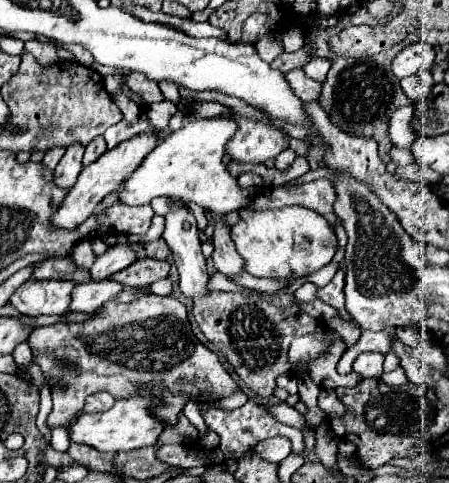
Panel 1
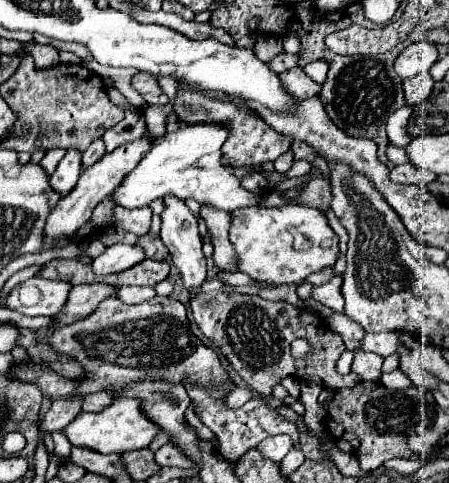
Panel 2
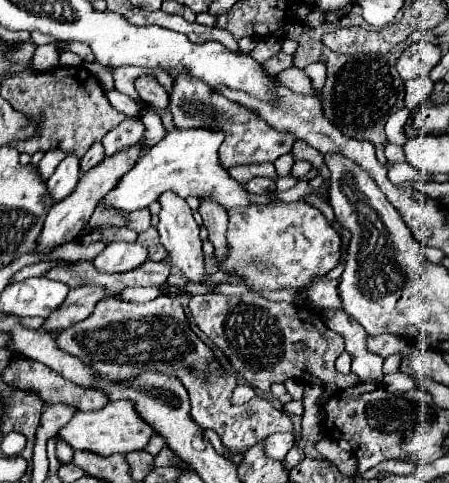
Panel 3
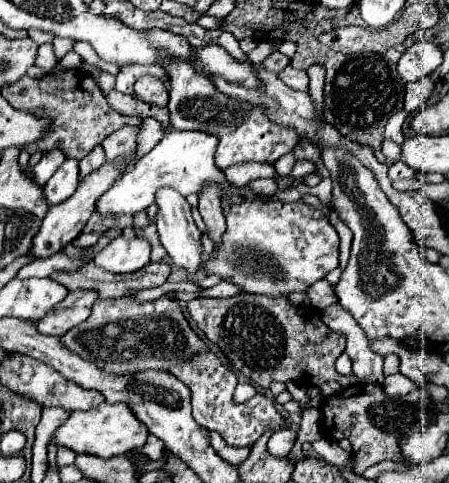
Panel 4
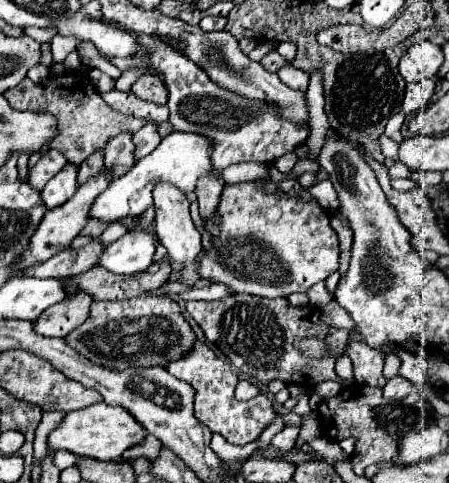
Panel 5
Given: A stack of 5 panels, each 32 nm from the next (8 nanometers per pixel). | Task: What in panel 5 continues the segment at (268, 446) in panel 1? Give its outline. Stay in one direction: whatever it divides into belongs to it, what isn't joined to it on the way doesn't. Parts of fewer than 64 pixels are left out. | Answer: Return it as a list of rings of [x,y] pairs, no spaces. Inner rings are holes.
[[[284,426],[284,430],[280,430],[280,432],[272,438],[270,446],[272,446],[274,450],[278,450],[278,452],[290,452],[290,450],[294,448],[296,438],[298,438],[298,426]]]

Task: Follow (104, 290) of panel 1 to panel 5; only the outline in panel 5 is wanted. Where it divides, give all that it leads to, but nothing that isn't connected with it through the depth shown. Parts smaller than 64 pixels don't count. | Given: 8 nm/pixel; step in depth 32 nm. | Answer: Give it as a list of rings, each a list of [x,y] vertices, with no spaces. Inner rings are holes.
[[[76,292],[74,296],[64,298],[62,302],[48,308],[36,322],[34,330],[42,336],[66,336],[74,328],[78,328],[88,318],[88,308],[94,302],[92,294]]]

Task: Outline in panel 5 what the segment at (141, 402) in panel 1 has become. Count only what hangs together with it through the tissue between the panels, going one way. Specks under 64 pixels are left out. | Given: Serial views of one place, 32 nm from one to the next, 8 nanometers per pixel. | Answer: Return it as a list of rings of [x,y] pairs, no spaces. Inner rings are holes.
[[[104,402],[88,406],[84,410],[68,412],[66,418],[60,422],[60,426],[48,436],[48,446],[52,450],[68,450],[74,452],[76,456],[88,456],[88,458],[98,458],[98,460],[114,460],[122,456],[124,450],[142,444],[146,438],[144,428],[124,412],[124,408],[108,406]]]

